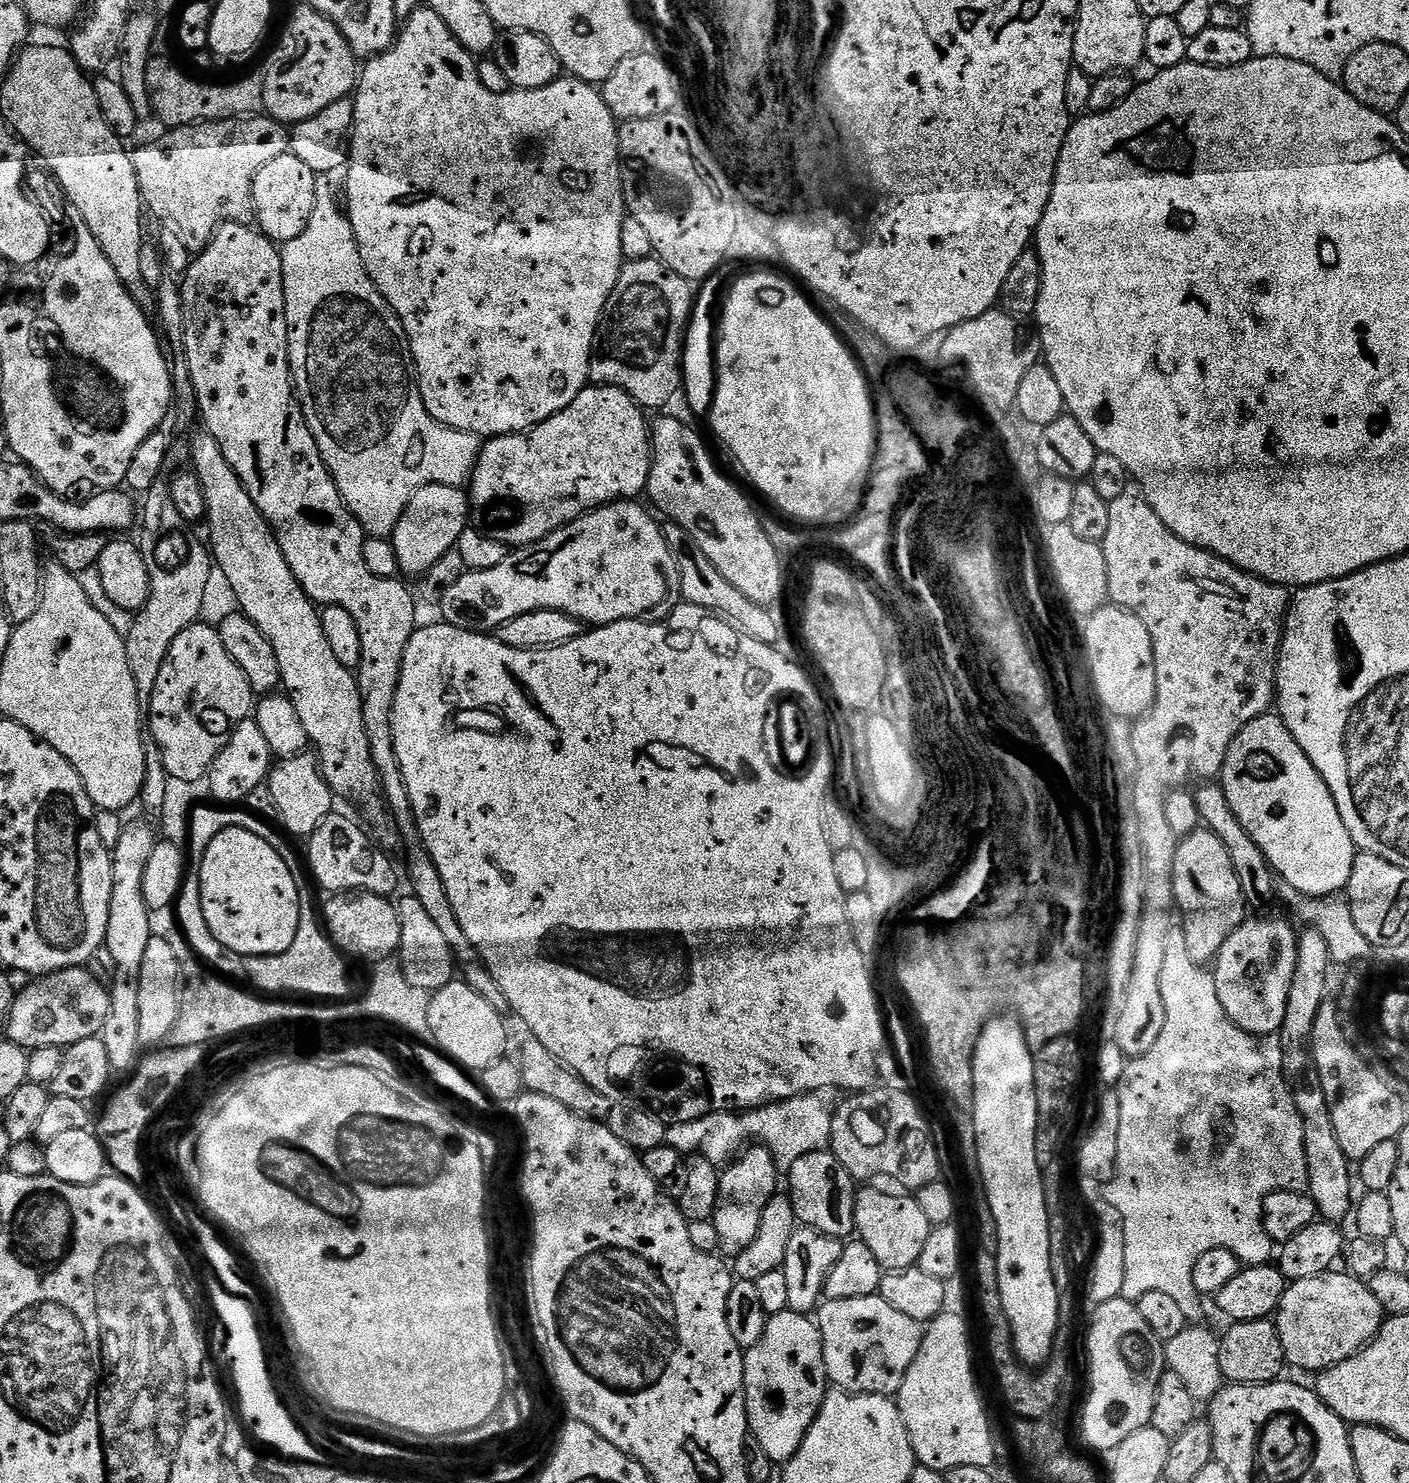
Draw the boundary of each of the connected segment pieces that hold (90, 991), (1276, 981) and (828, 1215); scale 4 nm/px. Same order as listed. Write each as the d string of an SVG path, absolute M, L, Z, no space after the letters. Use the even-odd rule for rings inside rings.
M81 966L62 969L60 972L52 972L47 976L33 979L23 989L19 989L18 995L12 1002L12 1009L8 1015L8 1026L6 1029L7 1039L16 1044L22 1044L29 1049L37 1048L69 1048L74 1042L82 1042L82 1038L100 1036L104 1030L106 1018L110 1016L109 989L104 988L87 972L88 968Z
M1248 918L1240 925L1237 932L1230 934L1230 938L1222 946L1220 955L1214 961L1218 998L1230 1019L1251 1036L1271 1036L1280 1031L1282 1022L1286 1018L1286 998L1290 994L1290 982L1294 978L1297 939L1297 929L1292 929L1284 920Z
M831 1151L815 1152L798 1158L798 1162L794 1162L787 1176L788 1184L792 1187L790 1195L796 1219L803 1227L813 1228L839 1240L851 1237L855 1233L858 1188L852 1175Z

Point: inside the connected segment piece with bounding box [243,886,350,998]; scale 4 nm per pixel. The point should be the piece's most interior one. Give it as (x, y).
(313, 965)

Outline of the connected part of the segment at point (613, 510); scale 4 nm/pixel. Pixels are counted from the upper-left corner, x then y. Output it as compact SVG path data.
M617 502L614 504L606 504L603 508L597 508L583 516L578 520L573 520L571 524L565 524L563 528L559 528L557 532L551 532L545 540L539 540L536 544L528 544L524 548L517 548L509 551L506 562L502 562L499 566L494 566L490 570L478 570L477 572L465 571L464 576L460 576L448 589L444 592L444 597L440 600L440 612L443 623L450 626L458 626L465 628L471 632L491 633L493 630L499 630L504 627L506 622L510 622L510 618L518 618L522 614L530 614L538 610L554 610L555 612L564 612L568 616L583 622L588 626L603 626L613 624L619 620L665 620L668 615L681 603L680 595L680 575L678 574L678 566L674 554L670 550L670 546L664 537L663 527L643 508L642 505L636 504L640 502Z

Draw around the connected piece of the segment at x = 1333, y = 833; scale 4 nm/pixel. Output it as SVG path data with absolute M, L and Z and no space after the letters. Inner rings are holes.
M1279 715L1254 718L1254 722L1236 735L1226 754L1218 783L1224 789L1226 802L1230 802L1230 810L1234 810L1246 834L1254 838L1279 879L1290 882L1301 896L1336 896L1347 889L1358 855L1356 843L1350 838L1350 830L1346 830L1346 822L1342 822L1342 814L1338 814L1338 806L1326 782L1322 782L1318 770L1314 770L1302 746L1294 742L1294 734L1290 734Z

